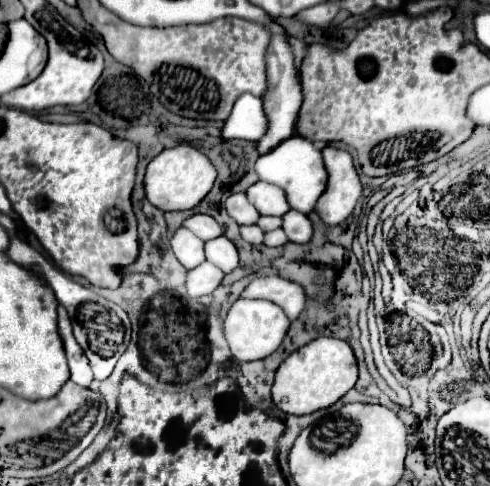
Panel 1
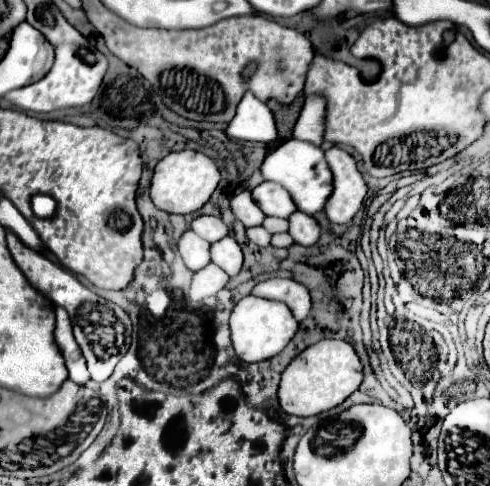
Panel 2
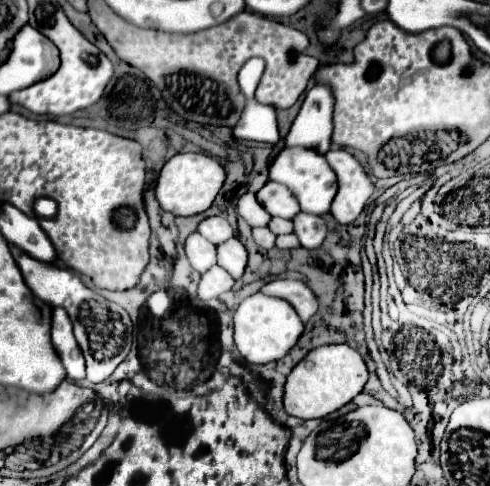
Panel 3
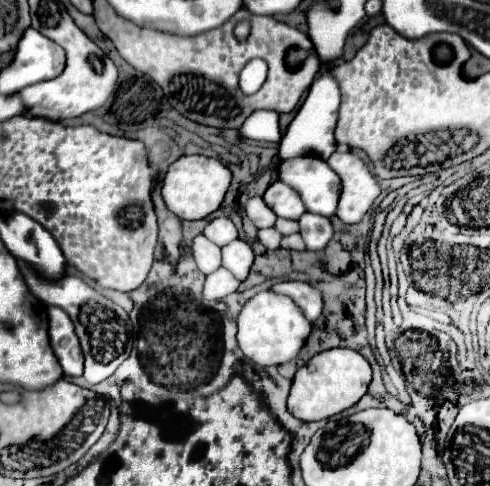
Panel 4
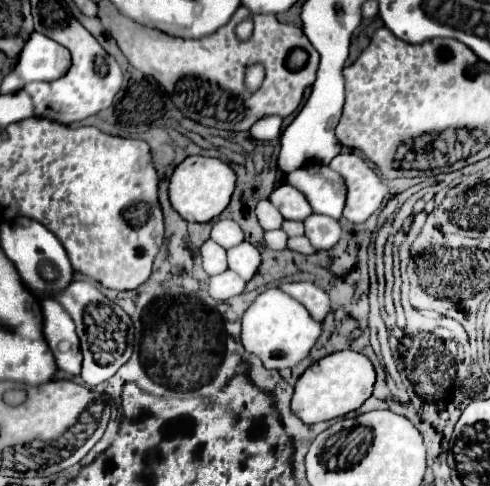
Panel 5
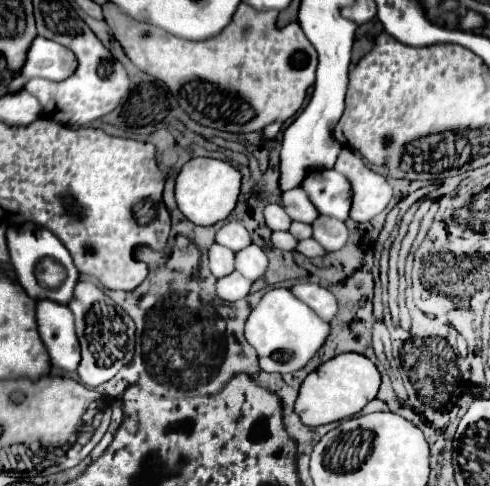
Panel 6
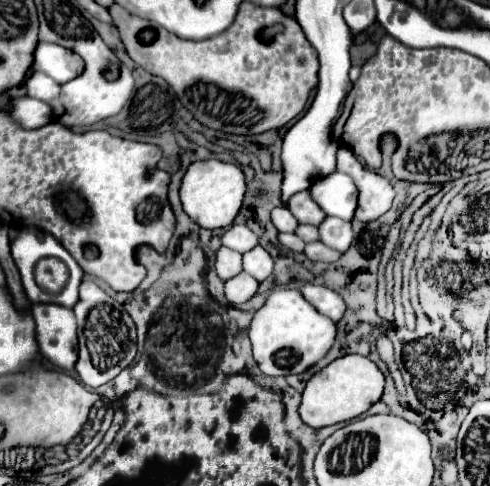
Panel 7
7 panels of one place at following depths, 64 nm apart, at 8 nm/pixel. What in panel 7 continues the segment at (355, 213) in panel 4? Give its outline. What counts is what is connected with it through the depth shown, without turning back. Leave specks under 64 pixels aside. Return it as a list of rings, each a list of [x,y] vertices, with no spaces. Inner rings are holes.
[[[342,146],[338,150],[338,172],[350,174],[360,190],[358,196],[358,208],[356,218],[362,222],[370,222],[380,218],[384,212],[390,210],[394,200],[394,188],[392,184],[382,178],[380,174],[364,168],[350,148]]]

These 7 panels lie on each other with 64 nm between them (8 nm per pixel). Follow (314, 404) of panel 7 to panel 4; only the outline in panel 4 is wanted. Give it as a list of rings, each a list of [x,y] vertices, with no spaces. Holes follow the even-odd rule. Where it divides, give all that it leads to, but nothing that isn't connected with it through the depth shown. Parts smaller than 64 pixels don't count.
[[[332,348],[320,352],[296,372],[288,398],[288,412],[292,412],[292,416],[296,416],[302,422],[326,420],[354,406],[368,392],[370,382],[372,368],[360,352],[348,348]]]

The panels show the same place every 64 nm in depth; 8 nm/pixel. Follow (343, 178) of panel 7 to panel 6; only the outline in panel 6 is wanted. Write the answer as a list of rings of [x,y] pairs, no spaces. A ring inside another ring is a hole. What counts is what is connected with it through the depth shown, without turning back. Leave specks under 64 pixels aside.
[[[336,170],[310,172],[304,178],[302,188],[306,190],[320,214],[334,216],[338,220],[348,218],[352,206],[352,188],[344,174]]]

